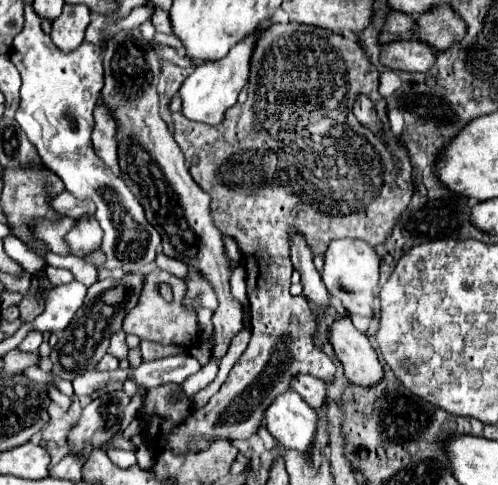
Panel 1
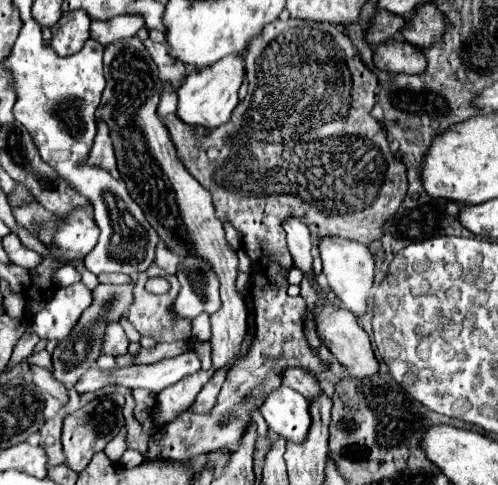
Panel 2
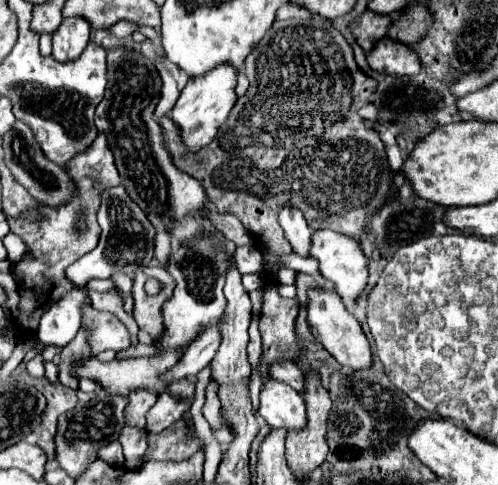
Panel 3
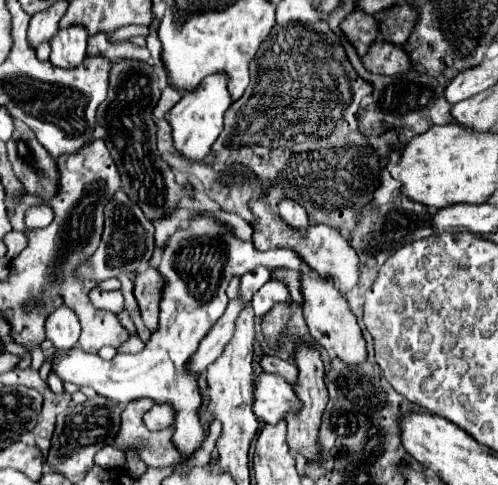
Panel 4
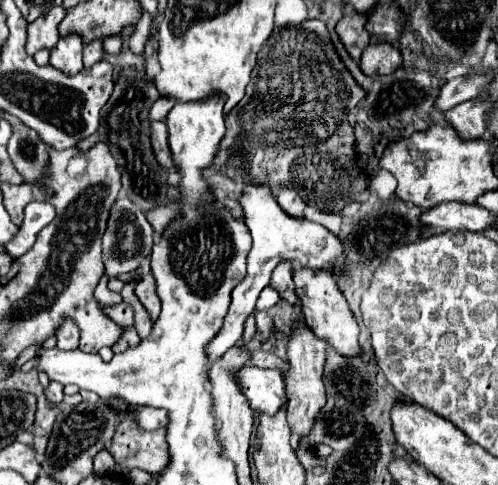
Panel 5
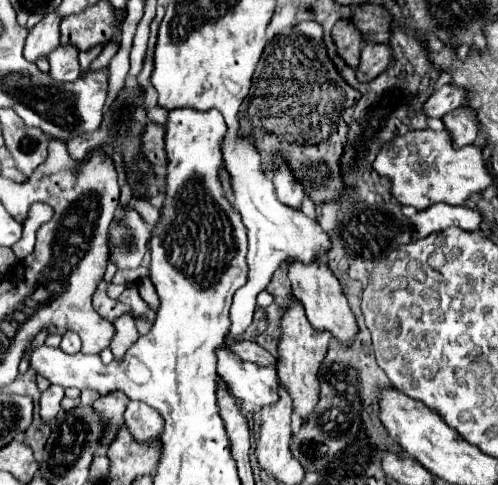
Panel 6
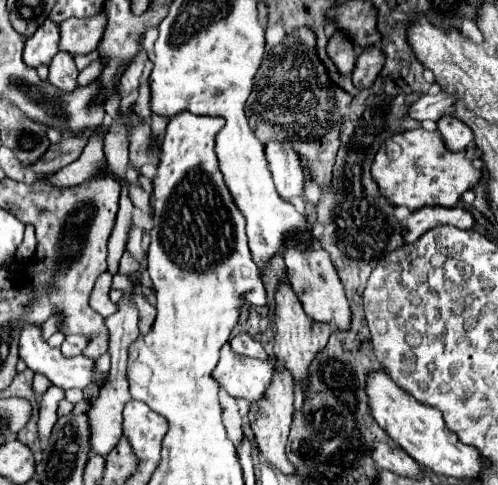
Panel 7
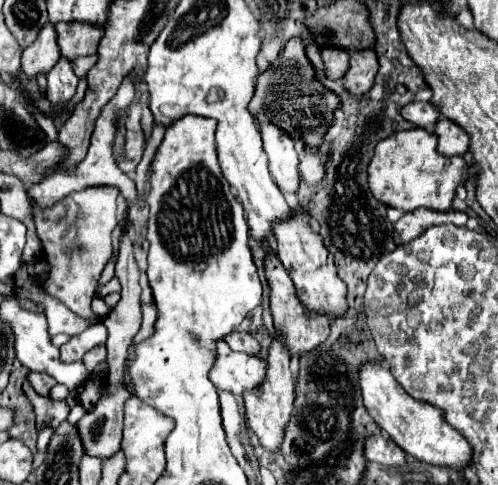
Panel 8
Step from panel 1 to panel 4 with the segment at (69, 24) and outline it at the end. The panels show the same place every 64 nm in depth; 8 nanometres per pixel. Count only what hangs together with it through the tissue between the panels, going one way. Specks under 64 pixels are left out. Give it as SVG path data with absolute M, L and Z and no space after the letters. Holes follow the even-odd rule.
M68 26L58 30L58 34L50 42L50 62L62 68L72 68L80 64L80 60L84 60L86 54L86 40L88 32L82 26Z

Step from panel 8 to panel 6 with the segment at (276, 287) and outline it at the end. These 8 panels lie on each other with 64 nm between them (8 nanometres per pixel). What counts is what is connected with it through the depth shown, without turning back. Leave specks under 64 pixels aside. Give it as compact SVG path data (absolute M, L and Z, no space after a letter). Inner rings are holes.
M292 302L286 310L286 314L282 316L282 338L280 338L280 346L278 346L278 378L282 382L282 386L286 388L286 392L292 398L292 412L296 414L298 420L306 420L318 400L320 400L320 382L318 382L318 372L320 366L324 362L326 350L328 350L328 342L332 336L328 336L328 332L316 332L310 322L304 316L304 308L300 302Z

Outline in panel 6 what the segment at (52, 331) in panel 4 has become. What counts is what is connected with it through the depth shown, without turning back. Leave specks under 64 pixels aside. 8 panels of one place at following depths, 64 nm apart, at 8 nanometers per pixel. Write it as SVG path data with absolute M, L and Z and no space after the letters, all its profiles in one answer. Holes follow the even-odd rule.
M66 332L62 336L62 342L60 342L60 348L68 354L74 354L80 350L80 336L76 332Z

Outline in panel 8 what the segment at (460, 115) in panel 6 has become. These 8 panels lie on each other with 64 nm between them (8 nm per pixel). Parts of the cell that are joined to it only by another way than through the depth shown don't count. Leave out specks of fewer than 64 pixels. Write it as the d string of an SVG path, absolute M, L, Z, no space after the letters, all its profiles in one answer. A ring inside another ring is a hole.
M440 118L436 122L436 130L438 134L438 152L446 154L446 156L454 156L454 154L466 154L468 146L470 146L470 136L452 120L448 118Z

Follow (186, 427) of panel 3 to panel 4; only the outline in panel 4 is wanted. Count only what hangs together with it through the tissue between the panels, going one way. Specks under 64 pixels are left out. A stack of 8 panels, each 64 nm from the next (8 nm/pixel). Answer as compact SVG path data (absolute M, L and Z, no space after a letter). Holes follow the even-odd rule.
M148 398L132 400L122 412L122 426L116 436L116 446L122 450L138 448L140 458L154 468L174 466L182 460L180 450L172 442L172 428L150 432L144 428L142 416L154 405Z

